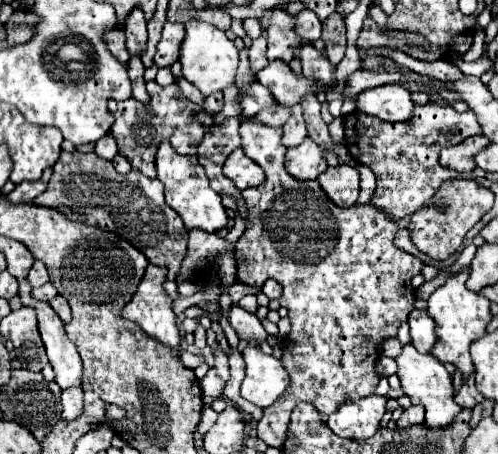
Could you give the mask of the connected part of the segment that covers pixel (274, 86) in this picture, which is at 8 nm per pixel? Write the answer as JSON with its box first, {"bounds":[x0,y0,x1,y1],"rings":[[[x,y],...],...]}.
{"bounds":[256,60,334,106],"rings":[[[274,60],[264,70],[258,72],[256,80],[266,86],[274,100],[282,106],[294,106],[306,98],[306,94],[318,94],[334,90],[334,86],[322,86],[316,78],[304,74],[294,74],[286,62]]]}

